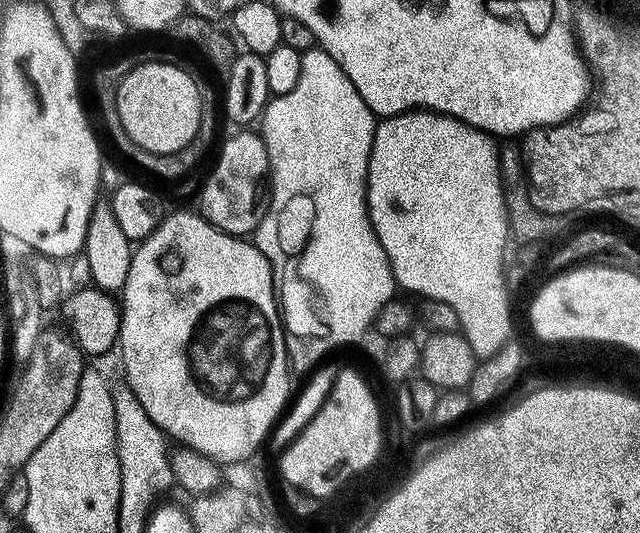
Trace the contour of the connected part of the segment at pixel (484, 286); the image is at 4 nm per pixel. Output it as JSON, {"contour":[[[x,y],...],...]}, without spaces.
{"contour":[[[407,110],[404,114],[391,114],[382,117],[373,131],[373,147],[369,157],[369,178],[365,181],[365,202],[369,205],[369,219],[379,236],[379,244],[383,244],[383,252],[387,252],[387,260],[393,269],[393,279],[402,291],[410,290],[413,294],[422,294],[425,300],[434,303],[442,302],[455,308],[461,321],[460,333],[471,344],[473,353],[484,360],[499,352],[502,345],[510,341],[513,330],[513,318],[509,315],[509,295],[511,290],[505,284],[502,262],[507,255],[505,241],[510,241],[508,212],[505,210],[498,143],[484,130],[477,130],[446,114],[436,114],[434,110]]]}

